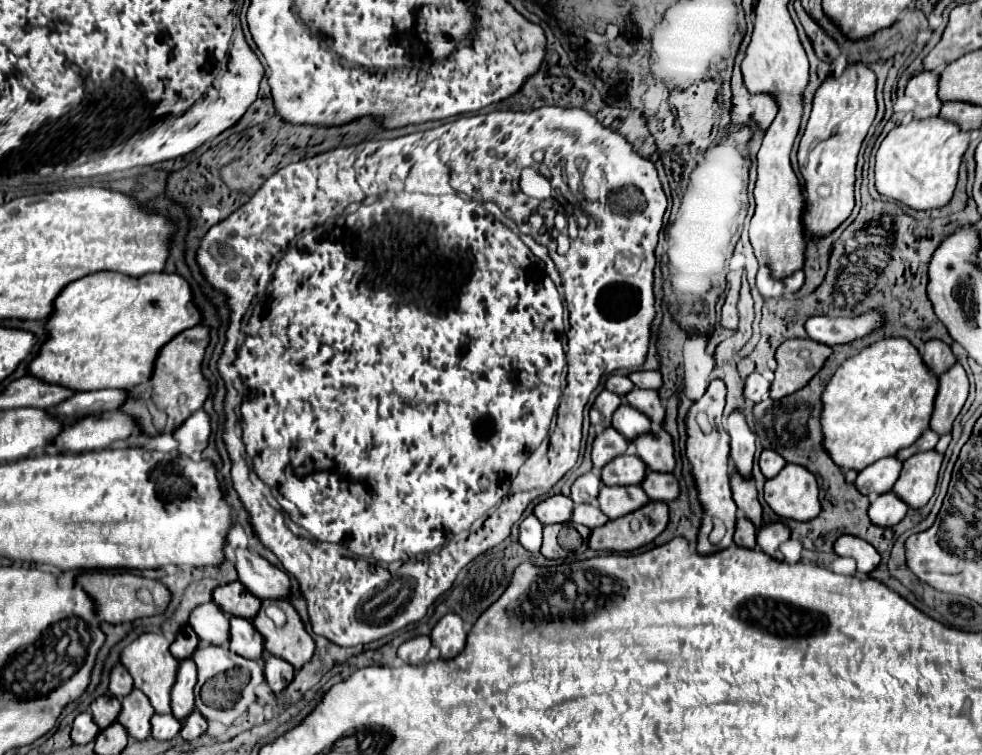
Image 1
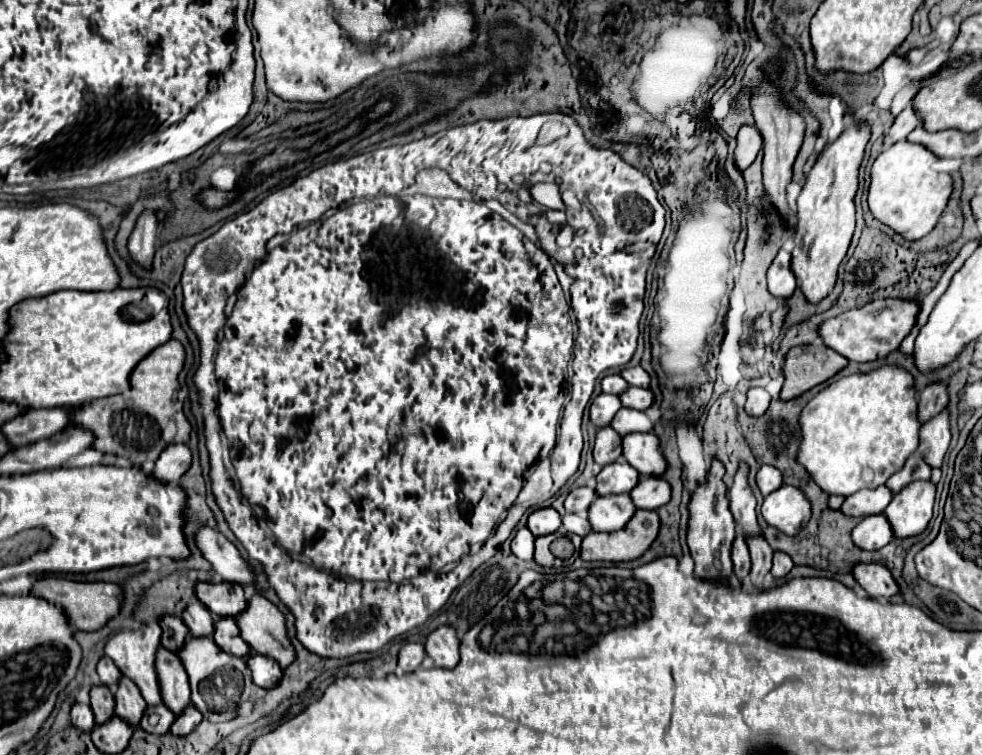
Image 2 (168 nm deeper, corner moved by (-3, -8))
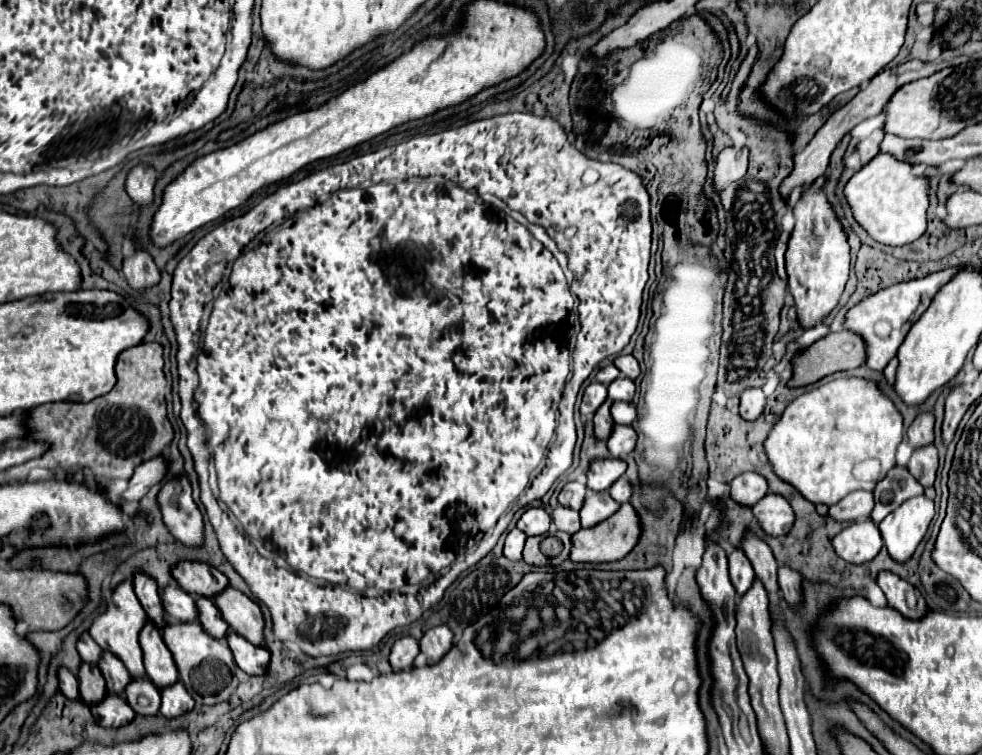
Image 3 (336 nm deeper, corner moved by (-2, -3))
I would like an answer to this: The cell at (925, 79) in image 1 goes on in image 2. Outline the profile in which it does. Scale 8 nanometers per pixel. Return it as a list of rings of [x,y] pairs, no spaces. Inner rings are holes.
[[[906,107],[896,119],[894,119],[894,125],[888,129],[888,133],[884,135],[884,149],[890,147],[892,143],[904,139],[918,123],[918,115],[914,117],[914,109],[912,107]]]

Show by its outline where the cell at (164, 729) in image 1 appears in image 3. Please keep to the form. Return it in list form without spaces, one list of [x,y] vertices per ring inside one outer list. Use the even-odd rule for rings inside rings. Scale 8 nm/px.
[[[133,678],[131,684],[127,686],[125,690],[125,698],[129,702],[129,706],[137,712],[137,714],[143,714],[143,716],[153,716],[153,714],[159,714],[159,708],[161,708],[161,694],[159,694],[159,688],[149,680],[149,678]],[[137,696],[147,696],[151,700],[151,704],[147,708],[141,708],[137,704]]]

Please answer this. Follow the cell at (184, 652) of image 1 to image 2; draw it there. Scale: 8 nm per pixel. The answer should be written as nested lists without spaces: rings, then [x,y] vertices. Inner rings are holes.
[[[166,615],[164,619],[158,621],[160,629],[162,629],[162,645],[168,649],[168,651],[178,651],[182,649],[184,645],[184,639],[188,635],[186,631],[186,625],[182,623],[180,617],[174,617],[174,615]]]

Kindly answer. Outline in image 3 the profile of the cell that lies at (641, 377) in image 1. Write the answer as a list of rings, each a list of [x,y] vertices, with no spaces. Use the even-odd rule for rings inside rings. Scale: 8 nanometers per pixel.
[[[617,356],[613,364],[621,370],[621,376],[627,376],[631,380],[637,380],[637,376],[641,374],[639,362],[633,356]]]

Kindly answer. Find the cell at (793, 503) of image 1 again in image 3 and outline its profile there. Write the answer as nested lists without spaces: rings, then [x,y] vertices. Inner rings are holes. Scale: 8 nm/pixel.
[[[765,494],[755,506],[753,514],[757,516],[761,528],[771,536],[785,536],[793,526],[793,508],[781,494]]]

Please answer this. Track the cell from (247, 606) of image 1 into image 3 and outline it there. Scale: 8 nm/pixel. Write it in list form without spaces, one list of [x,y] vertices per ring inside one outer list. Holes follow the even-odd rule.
[[[181,562],[173,568],[173,578],[185,592],[203,598],[215,598],[229,586],[227,576],[205,562]]]

